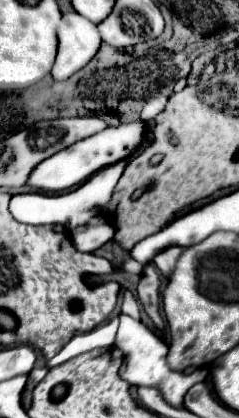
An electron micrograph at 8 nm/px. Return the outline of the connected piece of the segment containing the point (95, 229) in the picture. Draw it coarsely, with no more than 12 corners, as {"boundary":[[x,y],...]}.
{"boundary":[[111,224],[87,226],[73,236],[81,252],[95,252],[115,234]]}

